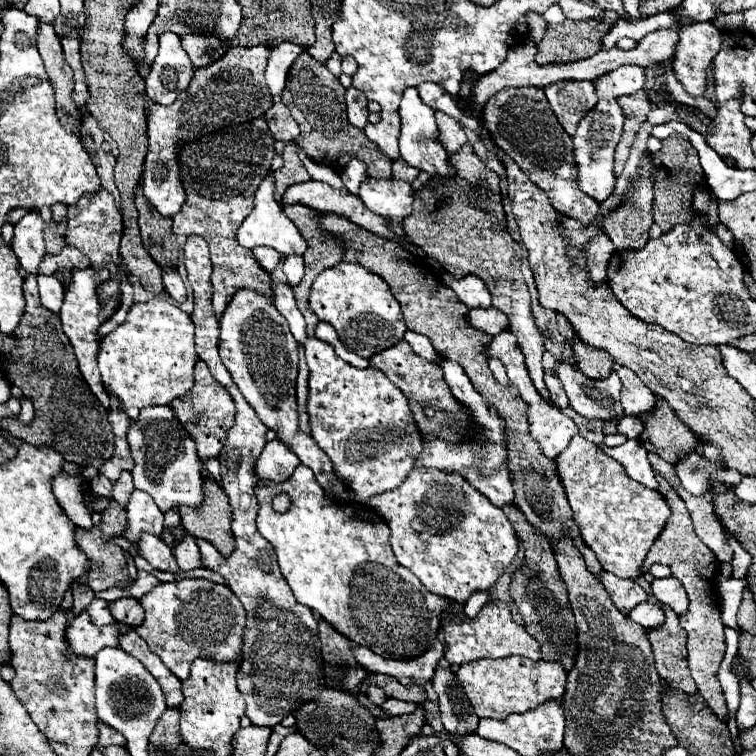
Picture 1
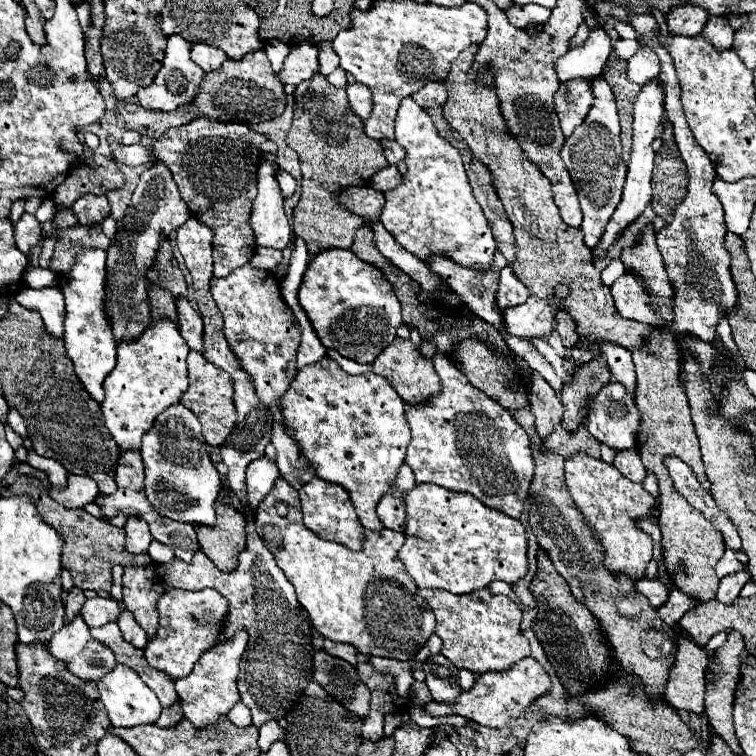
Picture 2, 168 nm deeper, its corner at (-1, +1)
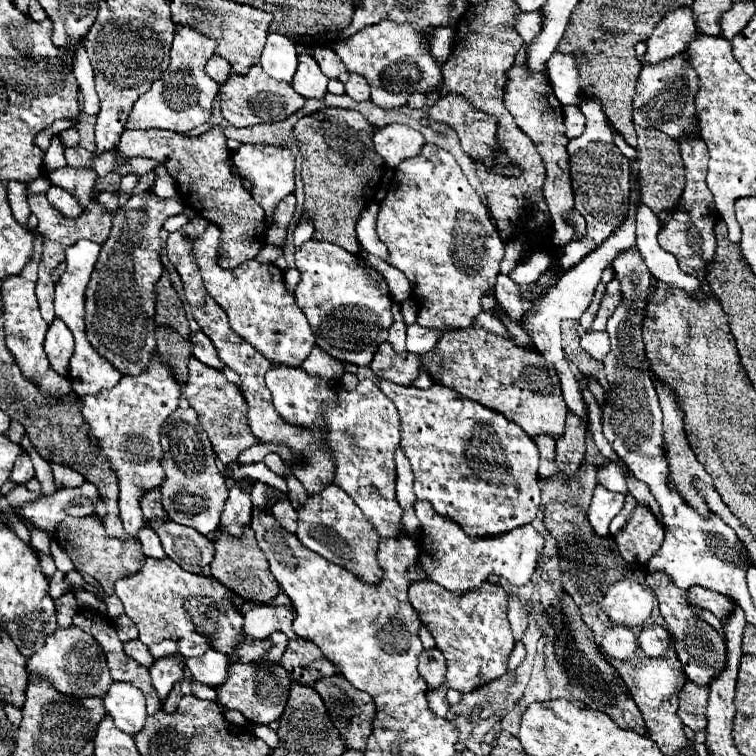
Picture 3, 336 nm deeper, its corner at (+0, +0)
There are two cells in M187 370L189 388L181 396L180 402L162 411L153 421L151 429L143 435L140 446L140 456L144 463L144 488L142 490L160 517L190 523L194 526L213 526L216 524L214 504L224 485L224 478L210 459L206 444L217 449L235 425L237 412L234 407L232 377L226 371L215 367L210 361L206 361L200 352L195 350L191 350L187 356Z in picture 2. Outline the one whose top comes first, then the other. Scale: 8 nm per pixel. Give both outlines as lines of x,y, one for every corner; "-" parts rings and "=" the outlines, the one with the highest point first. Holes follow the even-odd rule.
195,350
187,356
187,370
189,374
189,388
181,396
180,403
190,409
202,425
202,434
205,444
218,448
227,438
228,433
235,425
237,412
234,407
232,377
226,371
215,367
210,361
=
179,402
162,411
143,435
140,456
144,463
142,490
160,517
194,526
216,524
214,504
224,478
210,459
202,425
190,409

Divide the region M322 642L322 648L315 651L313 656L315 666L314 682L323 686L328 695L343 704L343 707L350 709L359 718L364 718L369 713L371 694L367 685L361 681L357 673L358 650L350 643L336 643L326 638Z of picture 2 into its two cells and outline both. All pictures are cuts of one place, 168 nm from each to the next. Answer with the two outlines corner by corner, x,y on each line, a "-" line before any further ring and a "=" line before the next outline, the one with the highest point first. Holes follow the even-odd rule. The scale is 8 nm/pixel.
324,639
323,641
324,652
330,653
333,657
343,659
347,663
353,666
358,665
358,650
350,643
336,643
330,639
=
323,648
314,652
313,661
314,682
323,686
330,697
334,697
335,701
343,704
343,707
350,709
359,718
367,716
371,694
367,685
361,681
356,666
333,657
324,652

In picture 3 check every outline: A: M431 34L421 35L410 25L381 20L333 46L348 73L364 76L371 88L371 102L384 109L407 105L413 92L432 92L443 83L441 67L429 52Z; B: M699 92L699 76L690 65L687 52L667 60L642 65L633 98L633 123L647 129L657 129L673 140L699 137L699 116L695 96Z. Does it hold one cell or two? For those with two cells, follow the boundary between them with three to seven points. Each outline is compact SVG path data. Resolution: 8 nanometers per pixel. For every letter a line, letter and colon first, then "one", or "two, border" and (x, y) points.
A: one
B: one

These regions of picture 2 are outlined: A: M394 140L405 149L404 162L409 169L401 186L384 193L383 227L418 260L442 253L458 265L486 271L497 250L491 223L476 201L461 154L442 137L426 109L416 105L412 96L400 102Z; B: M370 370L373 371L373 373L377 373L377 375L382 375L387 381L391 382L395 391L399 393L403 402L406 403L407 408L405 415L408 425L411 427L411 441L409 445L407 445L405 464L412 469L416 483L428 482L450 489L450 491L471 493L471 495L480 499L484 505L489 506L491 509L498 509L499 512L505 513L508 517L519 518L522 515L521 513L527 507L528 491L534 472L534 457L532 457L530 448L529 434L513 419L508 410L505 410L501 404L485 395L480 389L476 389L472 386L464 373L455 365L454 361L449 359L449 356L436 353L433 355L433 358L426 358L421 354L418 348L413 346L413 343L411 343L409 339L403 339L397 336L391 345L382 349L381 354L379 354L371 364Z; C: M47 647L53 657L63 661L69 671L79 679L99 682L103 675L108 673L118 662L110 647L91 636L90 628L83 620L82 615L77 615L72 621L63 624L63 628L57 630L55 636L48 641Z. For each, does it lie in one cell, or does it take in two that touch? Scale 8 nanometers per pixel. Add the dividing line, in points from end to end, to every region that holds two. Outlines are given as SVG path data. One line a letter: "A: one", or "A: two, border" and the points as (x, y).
A: one
B: two, border (432, 358), (434, 371), (440, 380), (440, 390), (422, 405), (409, 405), (407, 407)
C: one

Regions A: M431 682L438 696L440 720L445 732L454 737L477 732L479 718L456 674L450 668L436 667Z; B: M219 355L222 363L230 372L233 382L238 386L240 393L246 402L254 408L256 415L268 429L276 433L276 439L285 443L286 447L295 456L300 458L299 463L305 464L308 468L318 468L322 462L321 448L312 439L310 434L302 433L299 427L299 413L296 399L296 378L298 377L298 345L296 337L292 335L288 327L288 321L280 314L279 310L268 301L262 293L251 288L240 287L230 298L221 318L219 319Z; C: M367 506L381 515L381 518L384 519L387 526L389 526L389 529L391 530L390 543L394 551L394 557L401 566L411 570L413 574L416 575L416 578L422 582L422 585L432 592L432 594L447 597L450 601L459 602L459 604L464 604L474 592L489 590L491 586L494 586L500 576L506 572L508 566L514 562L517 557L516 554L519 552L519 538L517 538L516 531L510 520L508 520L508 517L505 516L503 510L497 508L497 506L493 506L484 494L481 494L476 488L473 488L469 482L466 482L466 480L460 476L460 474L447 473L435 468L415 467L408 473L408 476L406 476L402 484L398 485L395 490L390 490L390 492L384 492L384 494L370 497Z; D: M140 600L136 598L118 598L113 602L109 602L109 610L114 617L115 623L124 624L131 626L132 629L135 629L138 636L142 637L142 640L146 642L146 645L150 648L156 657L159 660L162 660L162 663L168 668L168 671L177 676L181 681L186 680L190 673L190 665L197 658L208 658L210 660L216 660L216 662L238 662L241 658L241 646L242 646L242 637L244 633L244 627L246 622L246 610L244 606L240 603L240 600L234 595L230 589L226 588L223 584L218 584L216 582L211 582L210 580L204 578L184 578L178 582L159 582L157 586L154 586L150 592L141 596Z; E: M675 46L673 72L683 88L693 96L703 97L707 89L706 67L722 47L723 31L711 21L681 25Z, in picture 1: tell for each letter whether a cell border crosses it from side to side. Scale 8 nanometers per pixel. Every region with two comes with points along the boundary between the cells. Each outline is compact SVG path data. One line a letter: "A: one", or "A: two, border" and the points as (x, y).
A: one
B: one
C: one
D: two, border (139, 600), (143, 610), (143, 619), (135, 629)
E: one

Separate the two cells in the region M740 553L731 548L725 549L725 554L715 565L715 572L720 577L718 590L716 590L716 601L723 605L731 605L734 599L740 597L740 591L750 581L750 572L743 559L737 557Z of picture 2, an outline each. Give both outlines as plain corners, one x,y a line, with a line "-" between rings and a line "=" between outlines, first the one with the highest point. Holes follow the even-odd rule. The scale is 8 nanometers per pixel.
726,548
725,554
719,559
717,565
715,565
716,575
723,578
741,569
744,561
743,559
739,561
739,559
737,559
739,556
740,553
731,548
=
743,562
741,569
720,578
718,590
716,590
716,601
723,605
731,605
735,598
740,597
740,591
747,581
750,581
750,572
747,564

